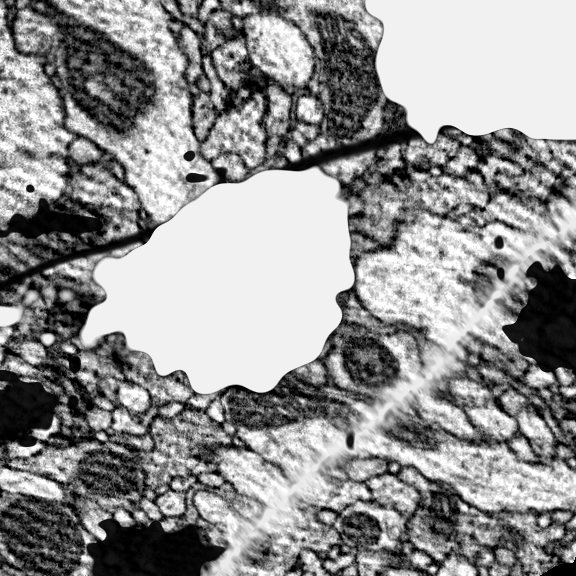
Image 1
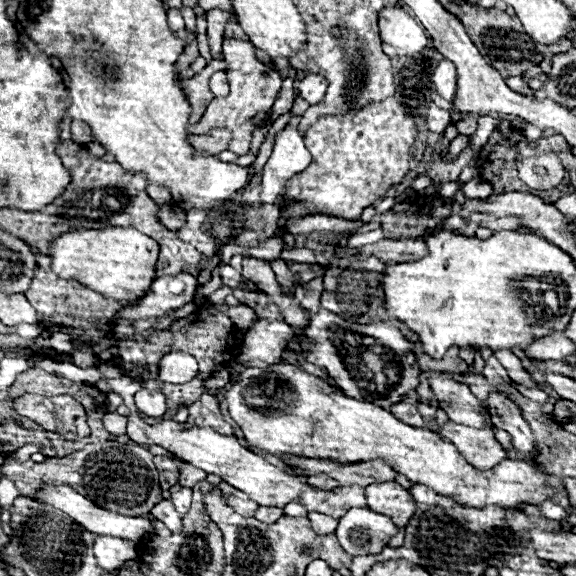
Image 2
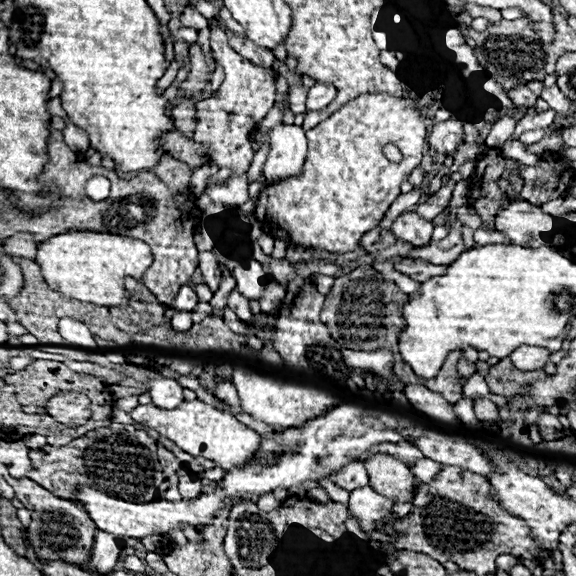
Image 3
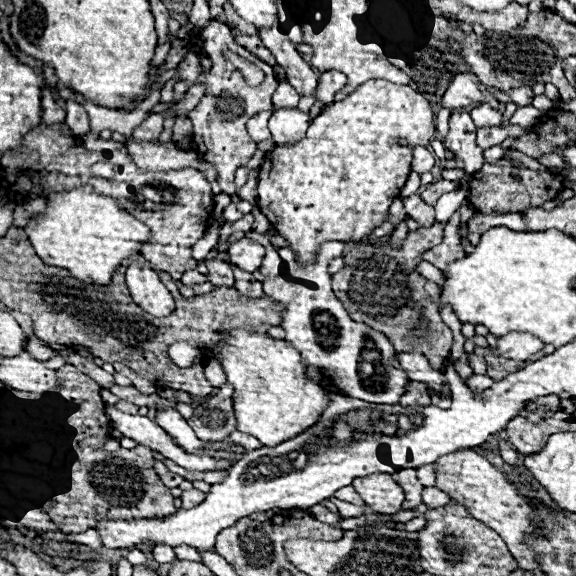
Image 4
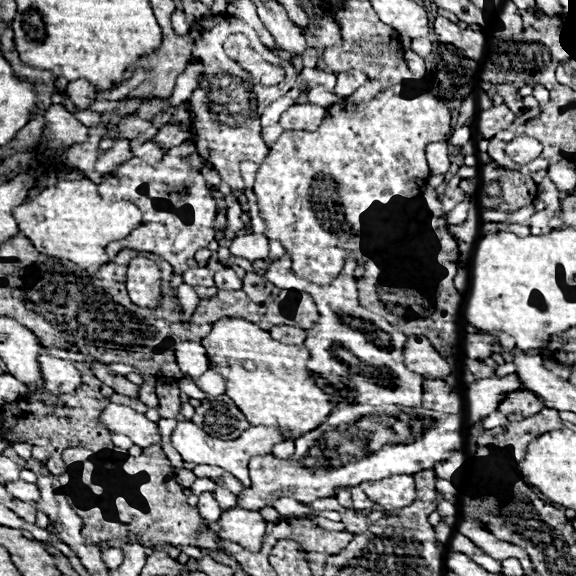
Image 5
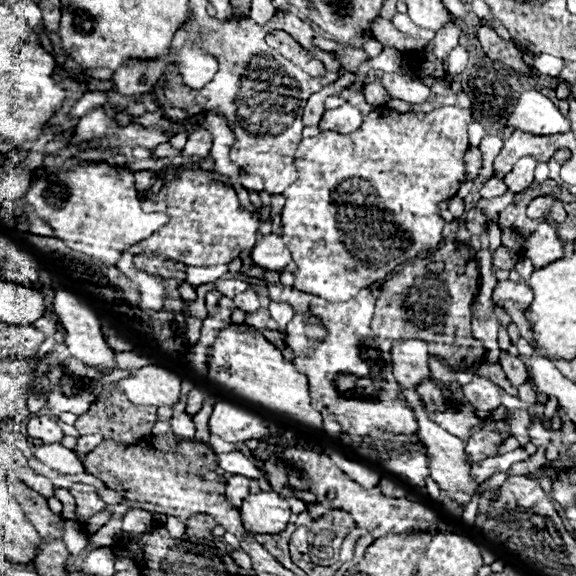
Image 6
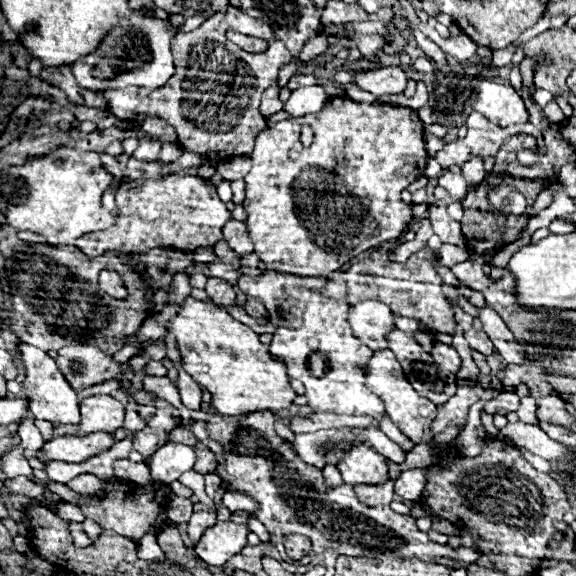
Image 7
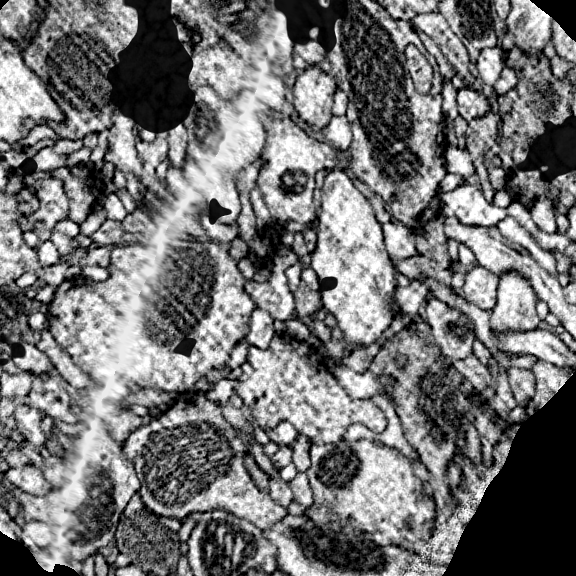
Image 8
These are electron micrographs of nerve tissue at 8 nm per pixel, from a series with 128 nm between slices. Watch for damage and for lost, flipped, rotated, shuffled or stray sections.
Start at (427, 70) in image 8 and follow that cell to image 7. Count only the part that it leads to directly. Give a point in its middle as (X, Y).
(297, 546)

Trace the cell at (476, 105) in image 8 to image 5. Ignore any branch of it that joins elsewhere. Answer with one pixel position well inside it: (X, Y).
(246, 528)

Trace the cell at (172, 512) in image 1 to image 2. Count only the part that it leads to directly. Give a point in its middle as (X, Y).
(182, 499)

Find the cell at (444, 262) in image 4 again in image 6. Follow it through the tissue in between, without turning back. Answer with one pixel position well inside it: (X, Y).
(516, 297)

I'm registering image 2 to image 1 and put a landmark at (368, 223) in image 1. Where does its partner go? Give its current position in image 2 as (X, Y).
(379, 233)

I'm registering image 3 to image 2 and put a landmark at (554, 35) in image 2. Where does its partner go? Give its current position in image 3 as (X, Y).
(554, 37)

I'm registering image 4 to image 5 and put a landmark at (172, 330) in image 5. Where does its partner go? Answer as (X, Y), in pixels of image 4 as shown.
(167, 329)

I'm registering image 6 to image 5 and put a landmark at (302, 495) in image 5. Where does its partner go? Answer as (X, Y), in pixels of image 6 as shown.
(330, 478)

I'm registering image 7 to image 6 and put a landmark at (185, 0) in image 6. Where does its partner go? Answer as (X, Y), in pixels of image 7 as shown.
(131, 3)

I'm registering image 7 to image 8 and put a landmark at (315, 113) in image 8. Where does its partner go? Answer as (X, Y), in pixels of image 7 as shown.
(340, 437)

